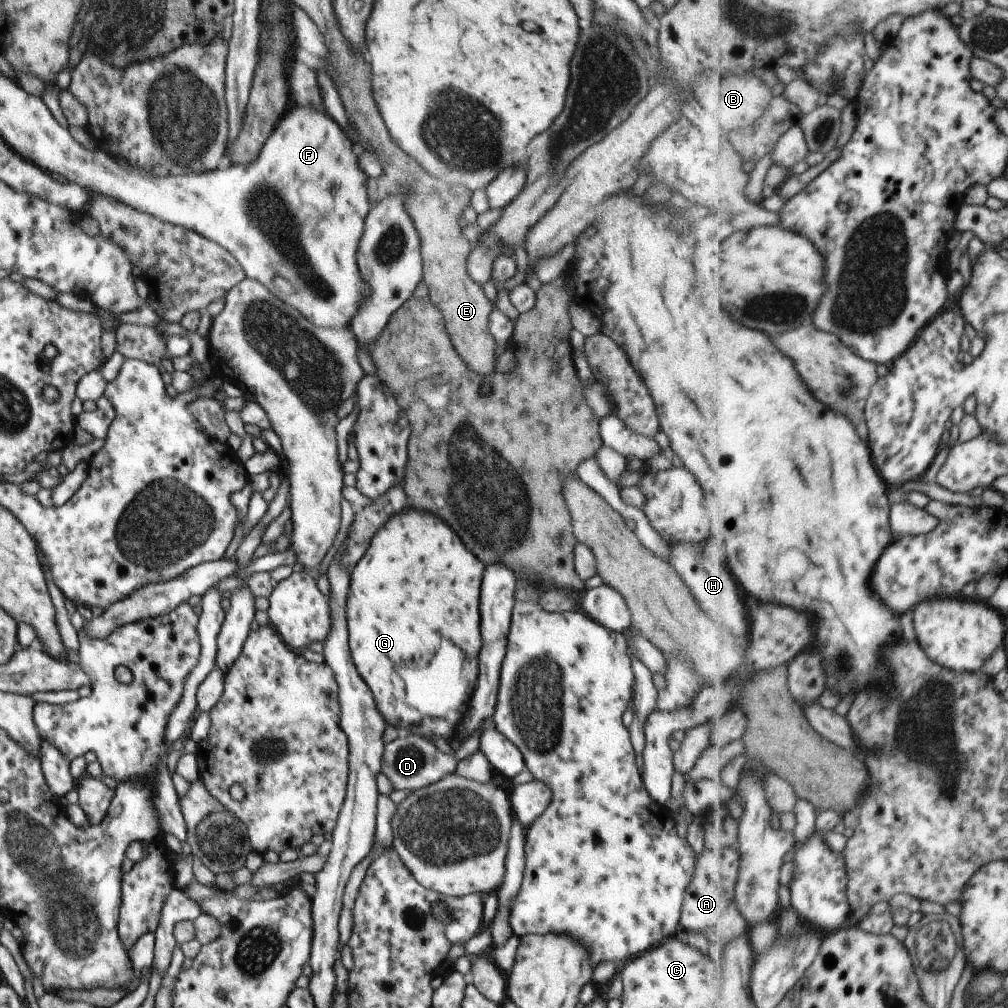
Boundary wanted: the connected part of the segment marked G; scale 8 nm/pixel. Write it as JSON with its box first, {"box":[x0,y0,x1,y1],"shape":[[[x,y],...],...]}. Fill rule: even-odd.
{"box":[346,505,485,741],"shape":[[[411,505],[408,510],[402,510],[397,515],[390,516],[386,524],[378,529],[374,538],[370,540],[370,546],[366,554],[358,560],[358,564],[350,571],[350,586],[348,586],[348,596],[346,596],[346,626],[355,667],[362,680],[366,682],[372,691],[374,702],[378,712],[384,716],[386,722],[395,726],[401,733],[418,734],[426,738],[444,738],[446,741],[454,740],[456,734],[462,728],[464,716],[470,708],[470,698],[478,680],[478,654],[482,650],[482,640],[480,640],[480,614],[478,614],[478,604],[480,604],[480,582],[482,582],[482,572],[485,566],[482,562],[472,556],[462,540],[458,540],[456,532],[448,526],[442,524],[440,518],[428,514],[428,512],[416,512],[417,507]]]}

